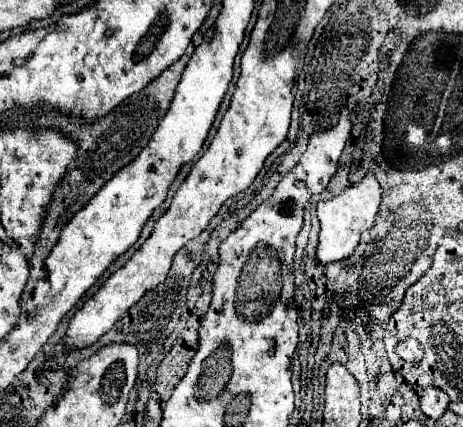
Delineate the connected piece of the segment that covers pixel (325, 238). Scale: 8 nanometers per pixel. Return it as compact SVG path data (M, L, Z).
M368 172L358 184L350 184L346 190L342 190L332 200L318 202L318 210L316 210L318 220L320 220L320 242L318 242L318 252L316 252L318 262L328 264L328 262L344 260L356 250L360 236L366 230L370 230L374 224L380 198L382 198L382 186L378 184L376 176Z

